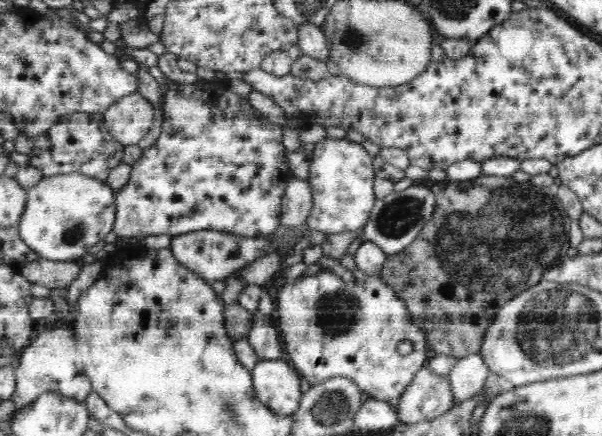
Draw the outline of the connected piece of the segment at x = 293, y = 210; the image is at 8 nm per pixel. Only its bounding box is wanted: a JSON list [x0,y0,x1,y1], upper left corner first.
[281,177,312,227]

